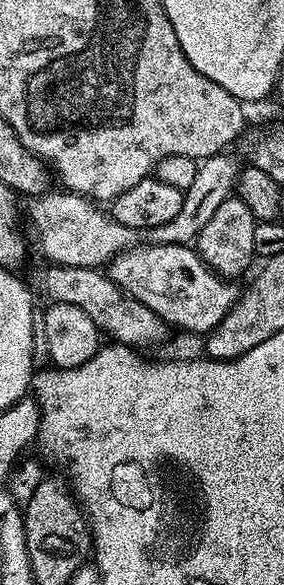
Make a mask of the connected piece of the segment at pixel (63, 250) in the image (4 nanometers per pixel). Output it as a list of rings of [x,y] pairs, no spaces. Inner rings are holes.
[[[229,154],[208,156],[197,165],[195,182],[184,189],[183,206],[179,214],[154,228],[128,228],[113,219],[104,207],[98,206],[88,196],[78,196],[68,190],[53,190],[48,194],[32,197],[29,204],[29,220],[33,223],[33,232],[37,235],[37,244],[50,265],[63,267],[85,267],[104,269],[118,252],[124,252],[138,243],[143,244],[187,244],[192,245],[199,230],[211,222],[211,217],[223,202],[234,195],[239,175],[239,167]],[[57,191],[57,192],[56,192]],[[97,207],[97,208],[96,208]],[[141,236],[141,237],[137,237]]]

